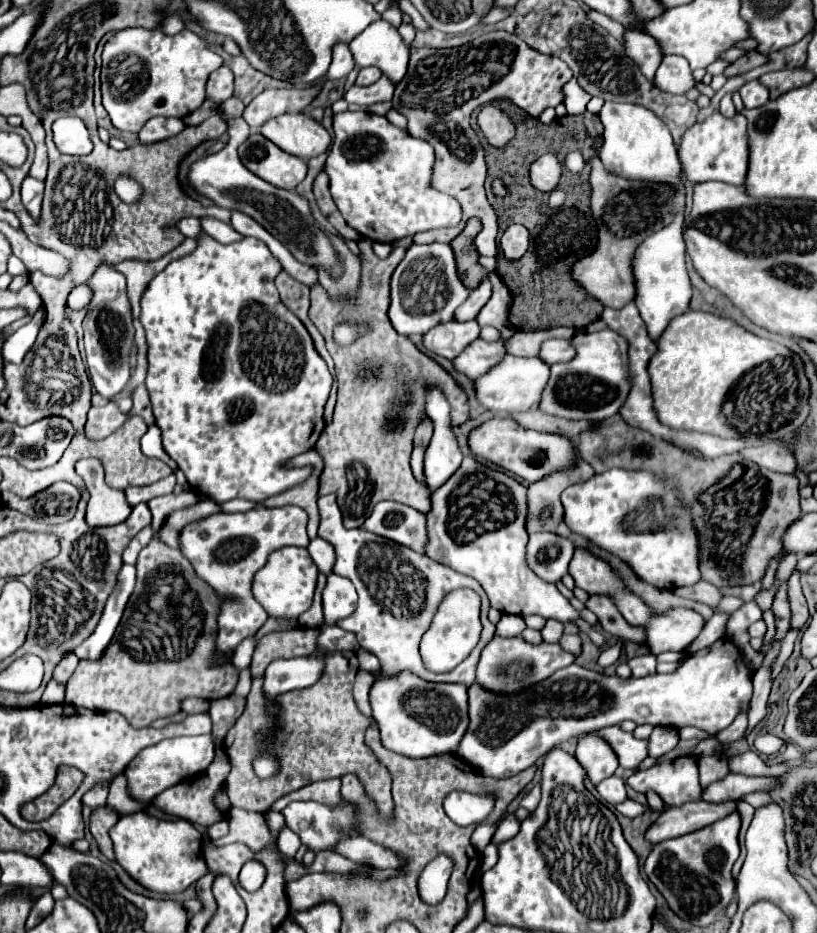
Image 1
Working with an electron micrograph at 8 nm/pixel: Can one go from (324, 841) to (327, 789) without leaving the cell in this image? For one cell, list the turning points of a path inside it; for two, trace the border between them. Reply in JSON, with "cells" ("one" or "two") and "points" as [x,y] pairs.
{"cells":"two","points":[[281,811],[289,803],[295,801],[319,802],[324,804],[324,806],[335,809],[335,807],[342,803],[343,799]]}

